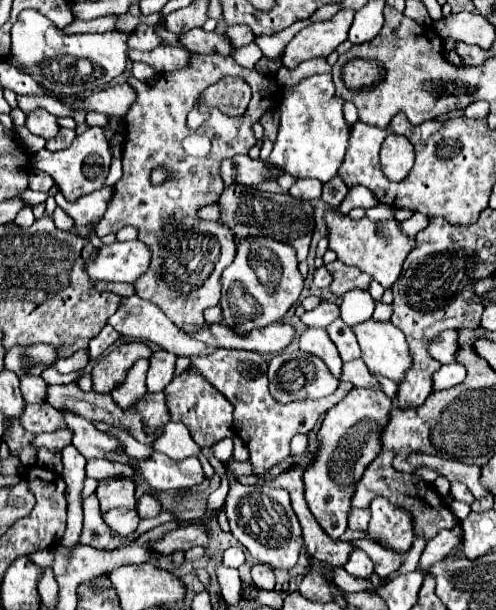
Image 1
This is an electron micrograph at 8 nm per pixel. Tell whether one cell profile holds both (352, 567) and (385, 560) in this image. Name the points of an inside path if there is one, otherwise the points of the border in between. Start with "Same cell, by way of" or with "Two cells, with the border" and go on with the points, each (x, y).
Two cells, with the border (355, 550), (362, 550), (368, 554), (368, 557), (372, 560), (374, 566), (374, 572)

